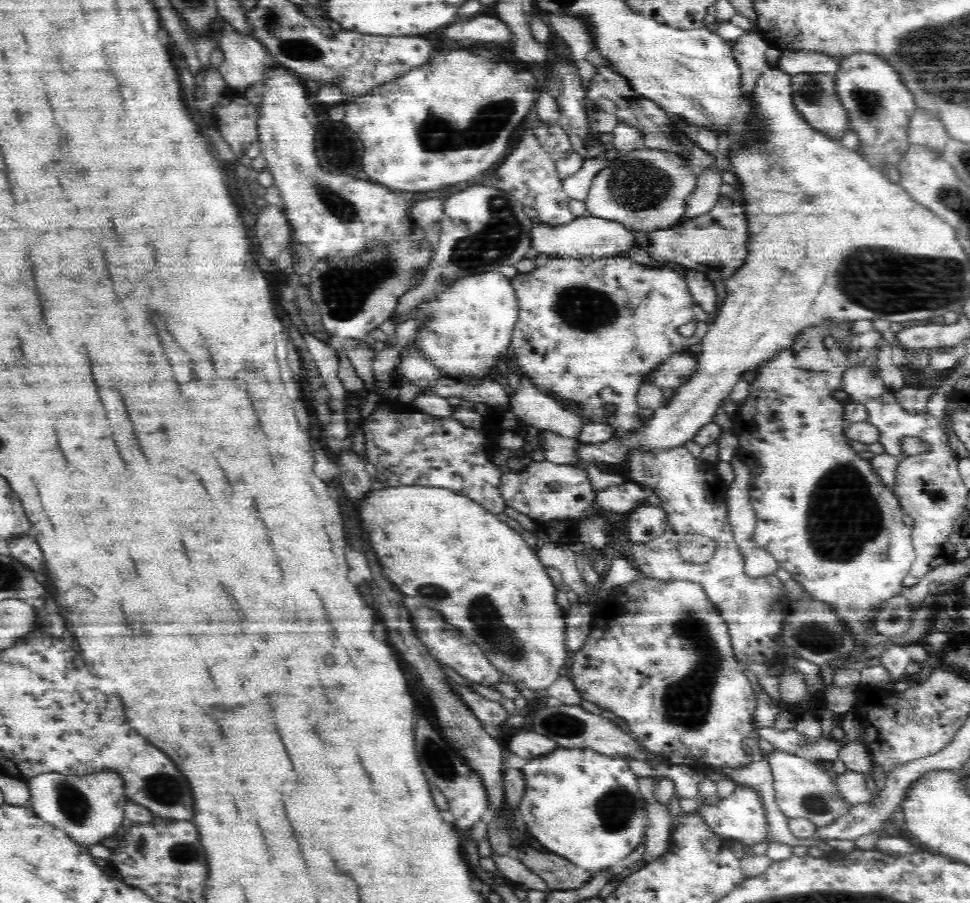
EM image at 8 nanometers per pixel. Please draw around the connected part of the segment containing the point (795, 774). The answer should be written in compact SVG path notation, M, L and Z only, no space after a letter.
M770 748L769 764L774 778L775 803L781 808L783 816L790 819L806 819L816 827L821 827L831 825L855 812L856 803L844 798L833 773L822 769L818 763L791 751Z

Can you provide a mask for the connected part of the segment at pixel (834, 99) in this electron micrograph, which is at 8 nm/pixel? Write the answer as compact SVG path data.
M795 74L791 75L791 94L794 110L801 116L801 119L814 130L832 139L832 141L844 142L847 135L855 133L852 119L848 115L846 105L838 96L836 90L836 77L832 74Z

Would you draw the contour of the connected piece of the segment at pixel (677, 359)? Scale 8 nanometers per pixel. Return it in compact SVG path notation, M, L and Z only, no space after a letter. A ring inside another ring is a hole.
M690 350L680 351L668 356L658 367L658 370L655 373L651 373L651 377L647 380L652 380L661 387L680 388L688 380L691 380L691 376L698 370L698 366L700 366L699 354L695 354Z

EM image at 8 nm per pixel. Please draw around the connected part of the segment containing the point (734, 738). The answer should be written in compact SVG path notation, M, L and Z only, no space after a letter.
M642 572L625 585L624 596L630 596L630 598L650 596L650 610L648 612L630 612L630 614L620 613L620 616L609 617L606 630L594 627L591 632L591 636L600 638L600 642L586 641L580 646L579 652L572 654L572 679L582 698L594 702L599 707L610 709L622 720L623 725L639 738L646 749L659 755L667 764L688 766L698 773L742 770L752 767L759 760L759 749L768 747L758 733L761 726L756 722L757 696L752 688L752 682L748 680L748 676L740 666L740 658L736 657L737 651L732 645L728 624L720 615L717 604L708 598L704 585L685 578L654 578L652 575Z

